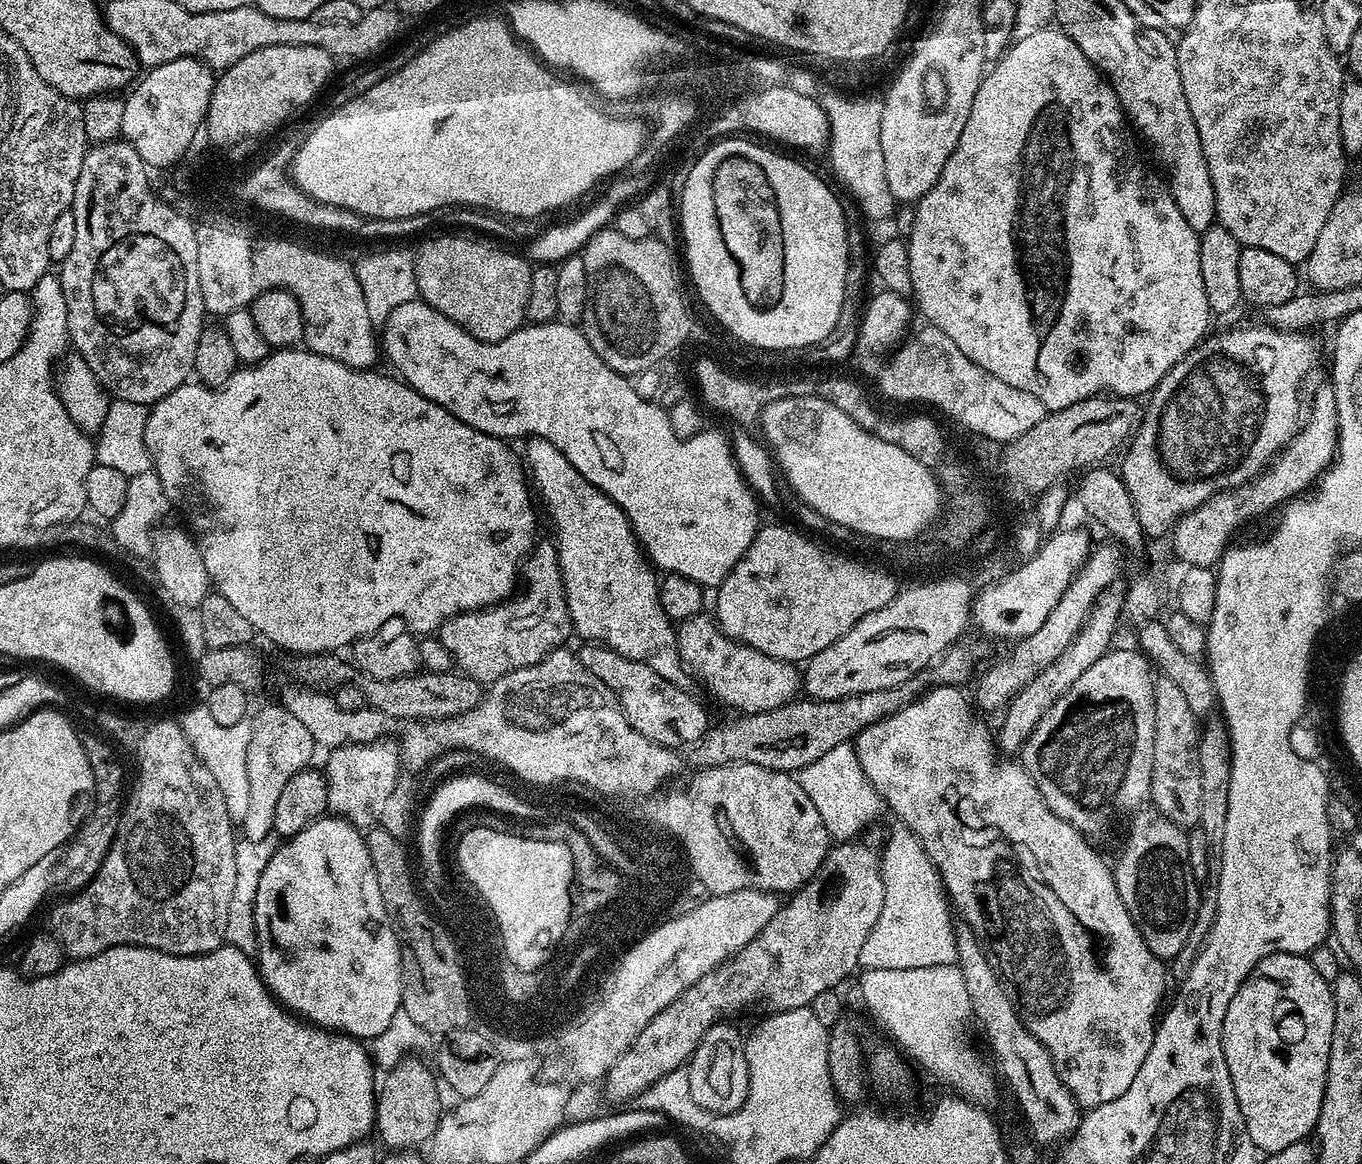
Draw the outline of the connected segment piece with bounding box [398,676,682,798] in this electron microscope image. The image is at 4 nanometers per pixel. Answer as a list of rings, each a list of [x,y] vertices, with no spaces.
[[[503,676],[483,689],[480,701],[466,710],[466,714],[445,720],[414,720],[405,723],[404,733],[398,736],[403,767],[407,771],[409,768],[419,773],[442,753],[461,748],[493,760],[493,765],[514,768],[528,780],[573,780],[576,784],[593,788],[604,798],[610,792],[649,792],[665,774],[681,775],[681,753],[674,748],[664,748],[658,742],[646,738],[646,734],[638,734],[638,730],[630,726],[624,712],[621,716],[614,712],[580,714],[568,720],[564,726],[556,728],[556,732],[546,732],[540,738],[534,734],[514,734],[514,724],[508,720],[508,708],[512,706],[512,702],[508,704],[508,688],[512,686],[518,686],[518,682]]]

